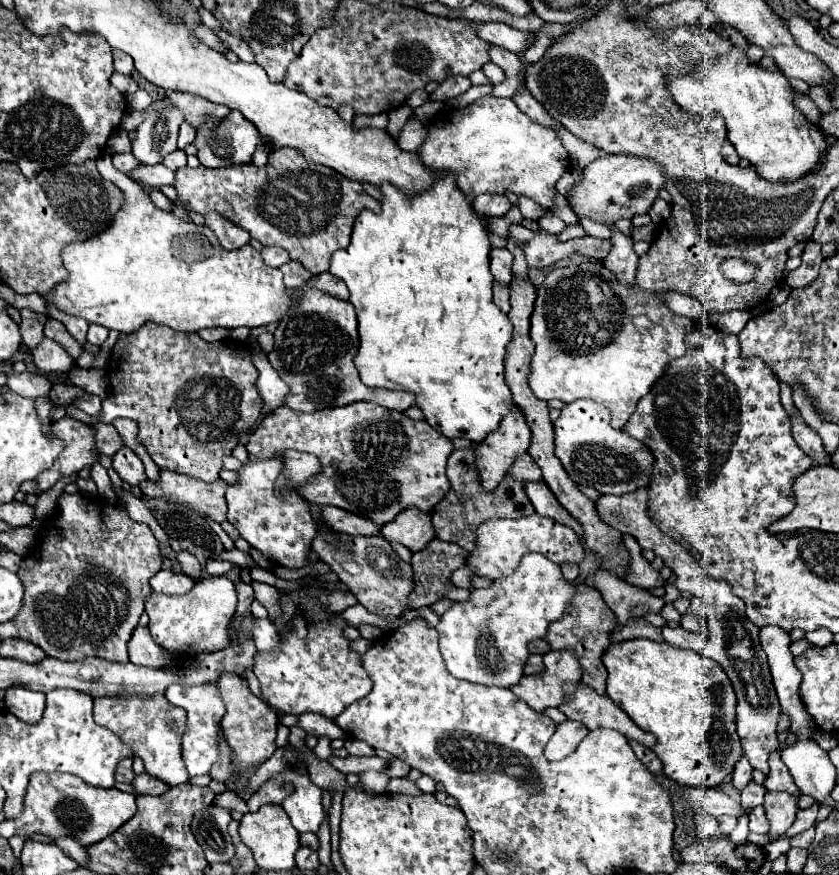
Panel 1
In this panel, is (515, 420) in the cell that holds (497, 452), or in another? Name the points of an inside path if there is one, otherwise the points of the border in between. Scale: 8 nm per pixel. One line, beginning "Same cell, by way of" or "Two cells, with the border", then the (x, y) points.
Same cell, by way of (510, 437)

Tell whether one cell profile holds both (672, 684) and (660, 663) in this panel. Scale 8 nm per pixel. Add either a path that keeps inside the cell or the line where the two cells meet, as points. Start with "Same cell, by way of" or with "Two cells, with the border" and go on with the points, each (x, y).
Same cell, by way of (664, 676)

